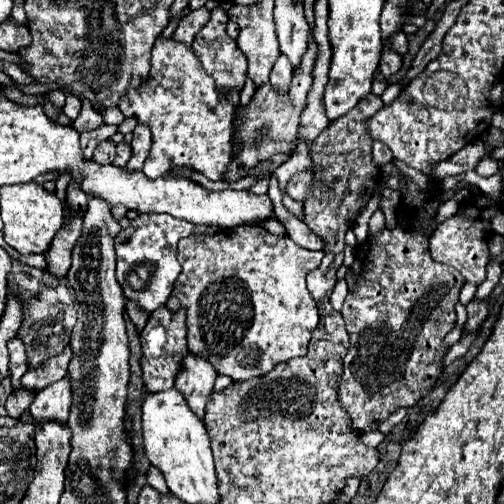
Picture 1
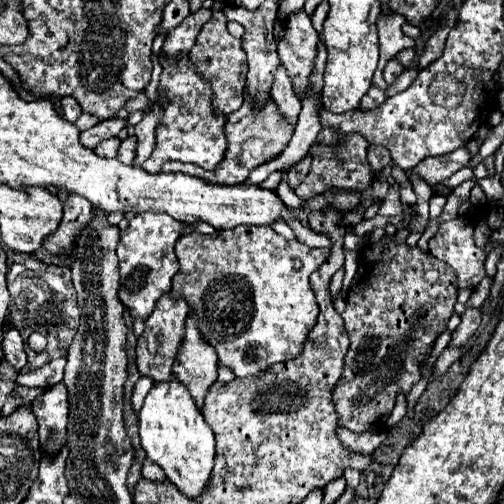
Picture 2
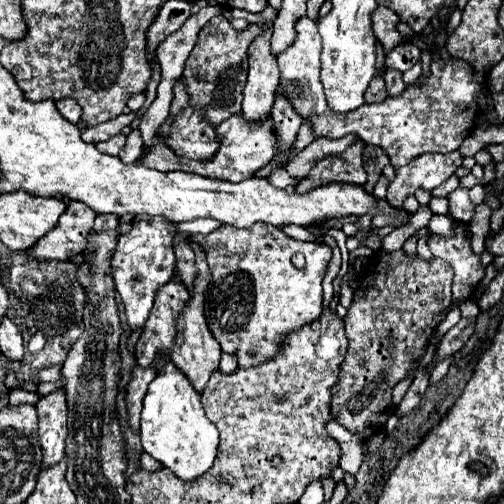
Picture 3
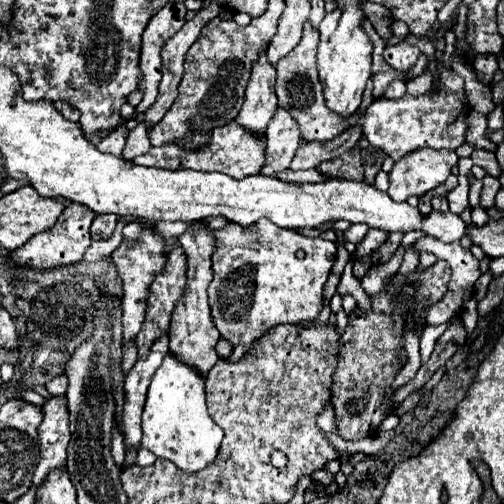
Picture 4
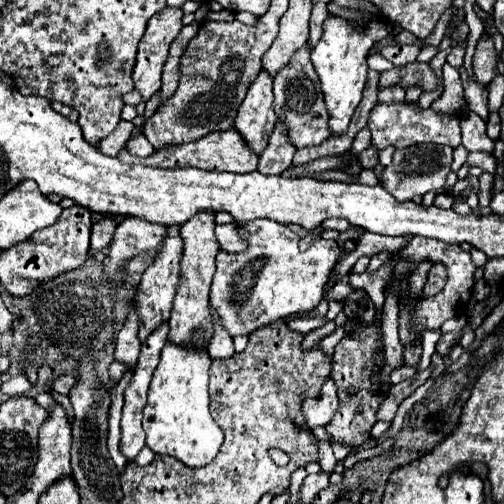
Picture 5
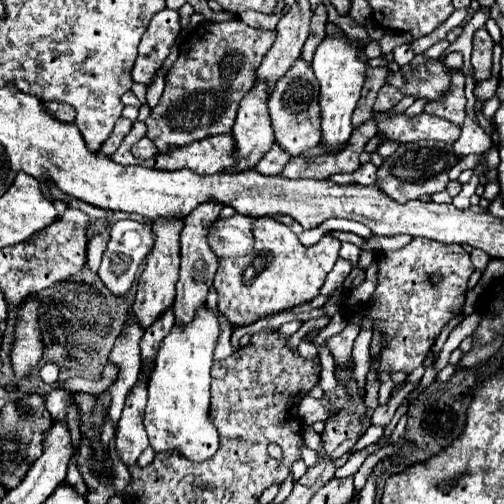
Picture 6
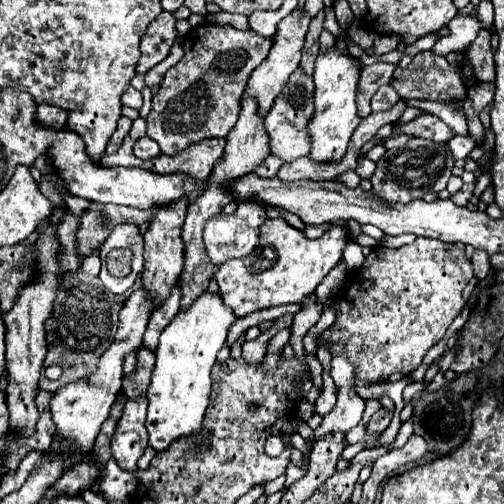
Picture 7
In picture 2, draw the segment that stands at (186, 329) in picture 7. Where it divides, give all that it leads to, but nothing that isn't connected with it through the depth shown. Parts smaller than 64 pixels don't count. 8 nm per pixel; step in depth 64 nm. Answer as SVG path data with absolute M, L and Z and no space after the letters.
M176 378L154 384L140 410L140 438L146 456L158 464L166 478L188 498L198 498L210 484L216 438L196 408L190 392Z

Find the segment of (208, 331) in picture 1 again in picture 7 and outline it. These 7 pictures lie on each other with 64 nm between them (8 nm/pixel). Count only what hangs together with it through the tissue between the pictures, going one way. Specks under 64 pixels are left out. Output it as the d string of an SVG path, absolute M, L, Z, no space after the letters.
M266 220L260 228L260 242L256 250L244 260L226 260L218 266L216 282L226 306L232 308L236 318L244 318L256 310L280 304L302 302L312 296L322 278L340 262L346 244L346 230L332 226L320 238L308 240L286 220Z

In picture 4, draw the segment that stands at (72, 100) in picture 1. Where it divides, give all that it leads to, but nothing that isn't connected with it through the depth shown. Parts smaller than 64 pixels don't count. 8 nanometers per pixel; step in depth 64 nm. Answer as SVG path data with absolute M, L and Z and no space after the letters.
M56 102L54 106L56 106L56 110L58 110L66 120L70 120L70 122L78 122L80 112L78 112L72 104L68 104L68 102Z

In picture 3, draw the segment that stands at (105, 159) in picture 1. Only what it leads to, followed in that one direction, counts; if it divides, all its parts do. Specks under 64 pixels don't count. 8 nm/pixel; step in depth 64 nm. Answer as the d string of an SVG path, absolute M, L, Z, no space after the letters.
M116 134L116 136L108 138L106 142L96 144L96 148L98 148L100 152L104 152L104 154L118 156L118 152L120 152L120 150L122 150L122 146L124 146L124 142L126 142L126 136L124 136L124 134Z

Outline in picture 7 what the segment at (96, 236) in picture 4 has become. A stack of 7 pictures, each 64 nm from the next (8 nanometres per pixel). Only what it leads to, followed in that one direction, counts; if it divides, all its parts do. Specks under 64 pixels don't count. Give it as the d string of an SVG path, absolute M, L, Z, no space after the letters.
M96 248L96 252L92 252L92 256L88 256L88 260L82 260L82 272L90 274L90 276L98 276L100 272L100 248Z

